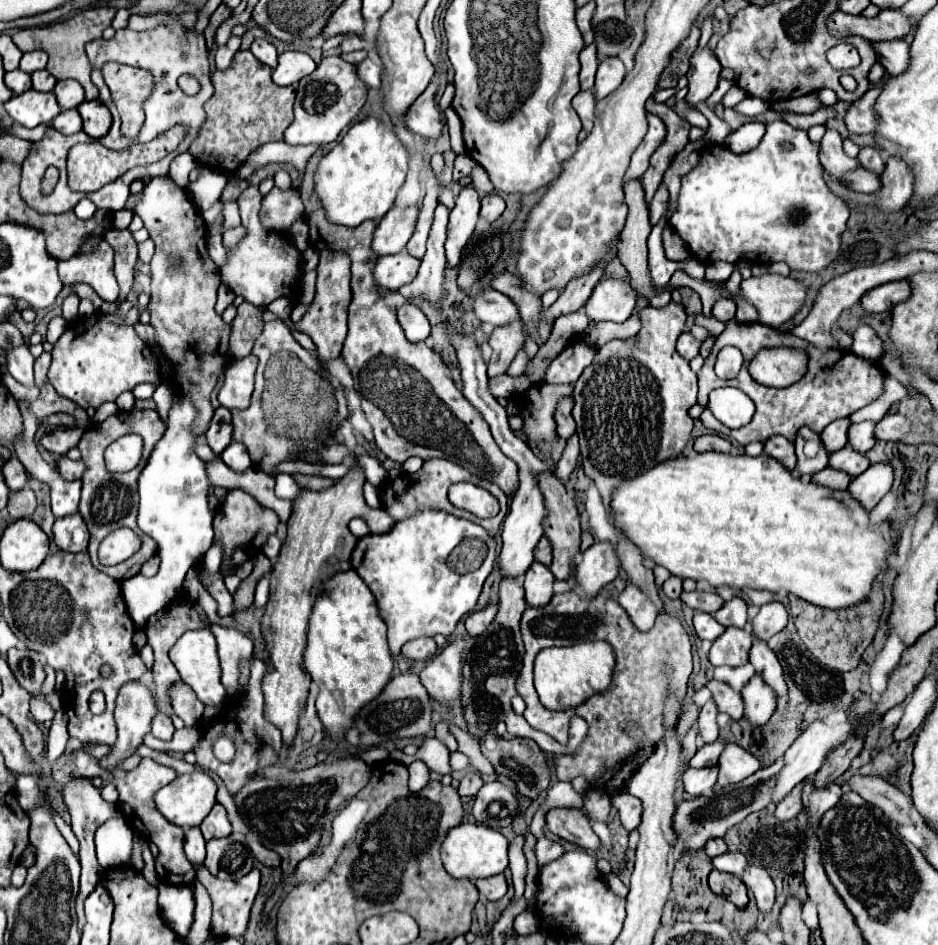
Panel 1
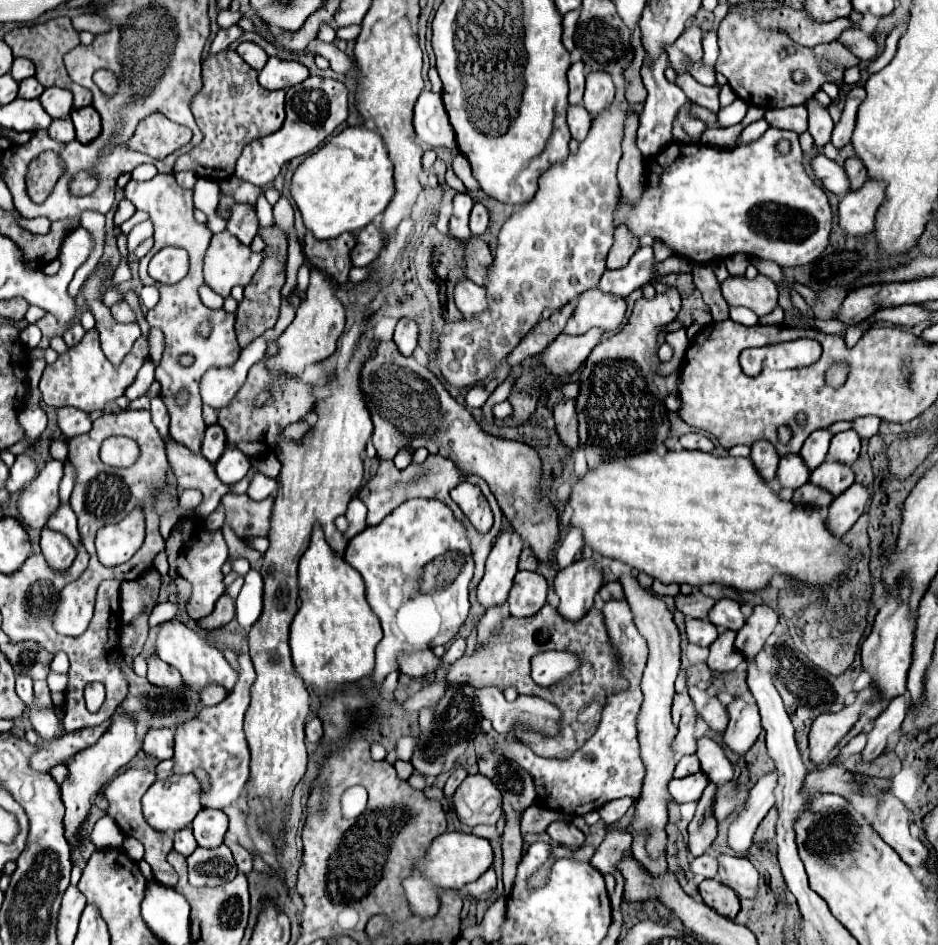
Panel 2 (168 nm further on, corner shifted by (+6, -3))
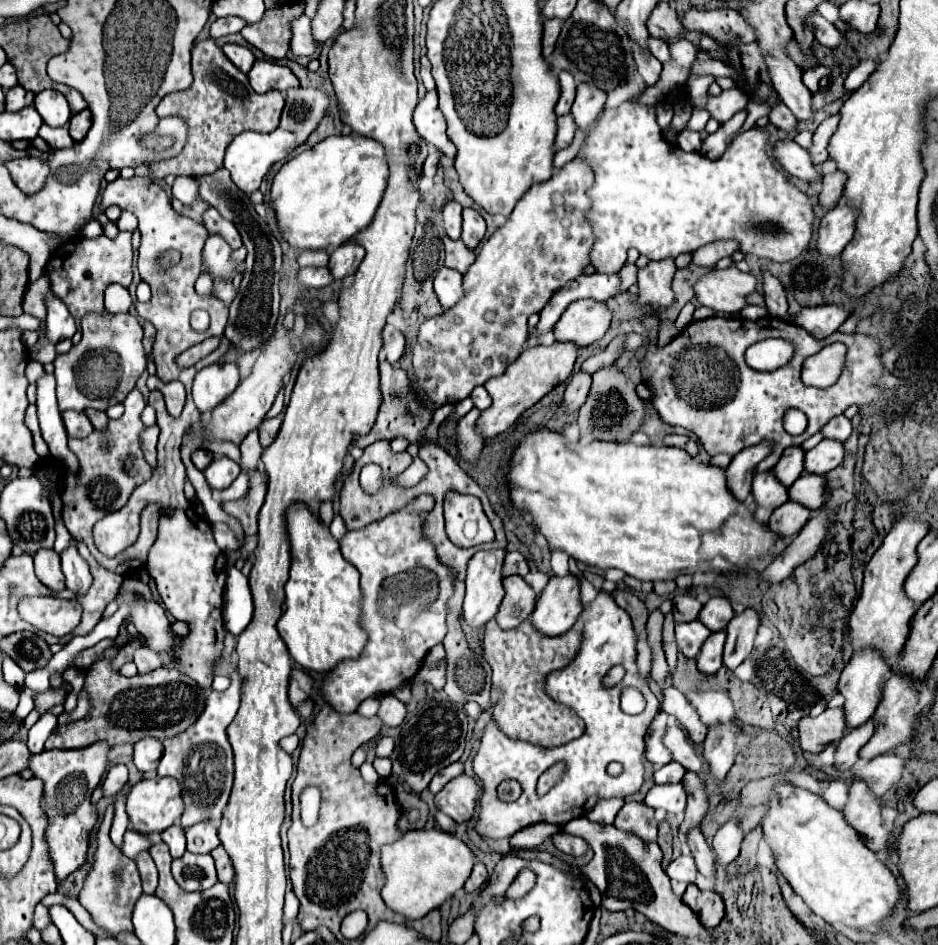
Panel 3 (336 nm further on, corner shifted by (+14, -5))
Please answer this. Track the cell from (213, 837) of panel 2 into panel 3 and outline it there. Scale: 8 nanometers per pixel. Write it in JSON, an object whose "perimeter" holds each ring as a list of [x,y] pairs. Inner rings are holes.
{"perimeter":[[[201,821],[187,829],[187,851],[211,853],[217,845],[219,845],[219,837],[211,821]]]}

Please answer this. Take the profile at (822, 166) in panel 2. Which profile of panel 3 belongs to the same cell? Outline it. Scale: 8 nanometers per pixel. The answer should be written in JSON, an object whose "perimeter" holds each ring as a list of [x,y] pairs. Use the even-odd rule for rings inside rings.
{"perimeter":[[[779,141],[775,145],[775,157],[783,165],[783,169],[803,181],[821,181],[821,173],[811,161],[811,155],[807,149],[799,147],[795,141]]]}

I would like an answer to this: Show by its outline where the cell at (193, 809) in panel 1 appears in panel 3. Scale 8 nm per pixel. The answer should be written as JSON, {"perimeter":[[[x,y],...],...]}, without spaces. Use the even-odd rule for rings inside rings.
{"perimeter":[[[153,777],[153,779],[143,779],[139,783],[135,783],[127,795],[127,815],[129,821],[133,823],[133,827],[143,833],[161,833],[167,827],[175,825],[181,815],[183,815],[185,803],[181,799],[181,787],[177,783],[177,779],[173,777]]]}

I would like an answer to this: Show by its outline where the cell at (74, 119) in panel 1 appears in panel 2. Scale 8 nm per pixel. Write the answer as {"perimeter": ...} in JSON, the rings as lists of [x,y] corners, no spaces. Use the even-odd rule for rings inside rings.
{"perimeter":[[[69,117],[55,119],[51,123],[51,127],[47,129],[47,133],[49,133],[49,137],[53,137],[55,141],[61,141],[61,143],[75,141],[75,127],[73,127],[73,121]]]}

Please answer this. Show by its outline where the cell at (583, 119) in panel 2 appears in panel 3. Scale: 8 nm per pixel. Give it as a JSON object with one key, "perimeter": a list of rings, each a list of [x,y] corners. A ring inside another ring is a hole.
{"perimeter":[[[567,113],[567,115],[559,117],[559,119],[557,119],[557,125],[559,125],[559,129],[557,129],[555,145],[557,145],[557,149],[565,149],[567,145],[571,145],[577,125],[575,125],[575,121],[573,121],[573,115],[571,115],[571,113]]]}

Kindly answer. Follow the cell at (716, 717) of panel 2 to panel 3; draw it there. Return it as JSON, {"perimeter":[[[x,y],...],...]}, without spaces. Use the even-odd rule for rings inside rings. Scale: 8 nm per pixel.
{"perimeter":[[[665,687],[663,691],[665,701],[661,705],[661,709],[673,717],[677,717],[681,721],[681,725],[687,729],[689,737],[693,743],[701,745],[705,741],[707,735],[707,725],[701,721],[697,709],[689,703],[689,699],[675,687]]]}

